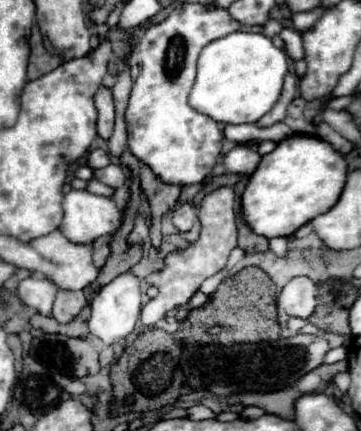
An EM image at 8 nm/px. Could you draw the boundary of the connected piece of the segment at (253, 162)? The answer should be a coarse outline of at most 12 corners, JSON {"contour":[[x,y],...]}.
{"contour":[[248,147],[224,155],[230,175],[252,175],[260,155]]}

